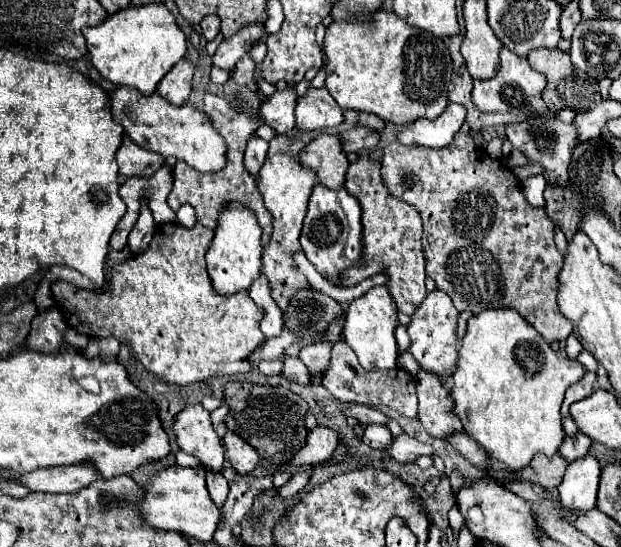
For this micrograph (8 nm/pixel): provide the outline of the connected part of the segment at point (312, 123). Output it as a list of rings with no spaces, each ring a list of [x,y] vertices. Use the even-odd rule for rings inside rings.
[[[310,88],[296,104],[296,128],[298,130],[320,130],[334,128],[344,122],[340,106],[326,88]]]

